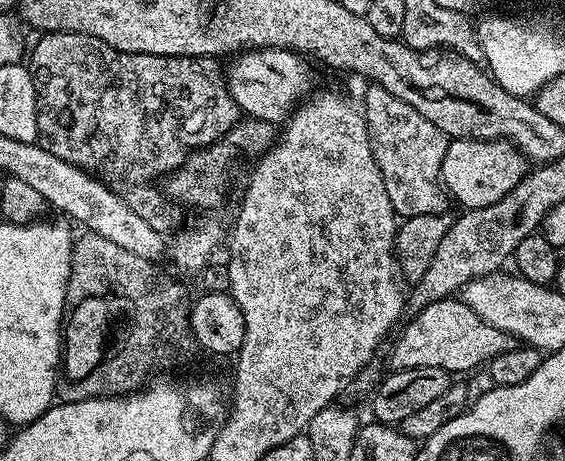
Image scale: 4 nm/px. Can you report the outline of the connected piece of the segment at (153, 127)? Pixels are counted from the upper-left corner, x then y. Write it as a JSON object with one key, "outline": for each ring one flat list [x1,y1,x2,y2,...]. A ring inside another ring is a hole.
{"outline":[[41,33,38,38,34,45,32,42,31,52,27,57,27,68,33,74,33,86,37,92,37,141,47,151,57,155,59,159,66,160,67,163,74,164,75,167,100,178,130,205,136,215,141,215,147,223,152,226,164,227,163,225,168,223,169,217,157,210,161,201,149,184,156,177,164,178,173,170,180,169,185,164,186,157,194,150,222,140,228,133,229,126,238,121,233,118,233,106,236,103,229,98,229,93,221,93,221,89,217,89,217,85,225,84,222,66,217,66,218,62,211,57,160,57,142,53,124,53,103,43,103,39,95,39,86,33]]}

